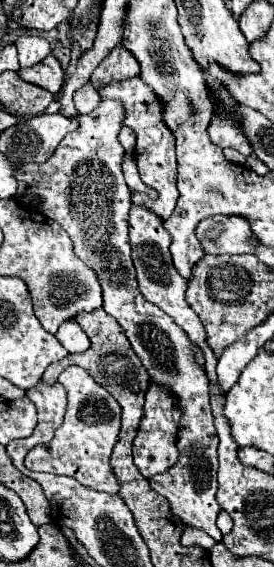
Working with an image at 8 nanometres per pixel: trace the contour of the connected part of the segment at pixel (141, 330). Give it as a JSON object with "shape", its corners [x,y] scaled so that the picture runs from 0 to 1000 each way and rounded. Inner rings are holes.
{"shape":[[[369,176],[332,201],[288,205],[288,226],[223,247],[172,286],[77,293],[84,300],[62,303],[62,317],[77,325],[62,342],[135,342],[150,349],[135,370],[252,409],[281,451],[318,459],[318,466],[354,480],[376,508],[376,543],[456,582],[493,624],[544,660],[544,674],[617,684],[646,702],[646,720],[661,727],[646,762],[653,811],[609,832],[566,836],[544,850],[566,868],[617,882],[631,907],[646,907],[682,928],[734,931],[807,956],[814,942],[785,928],[807,903],[807,892],[785,882],[799,772],[763,720],[763,670],[748,653],[734,653],[741,646],[712,635],[682,589],[624,557],[588,550],[588,543],[536,536],[500,508],[478,430],[464,420],[478,335],[449,317],[442,282],[456,265],[427,247],[449,212],[456,187],[442,176]]]}

